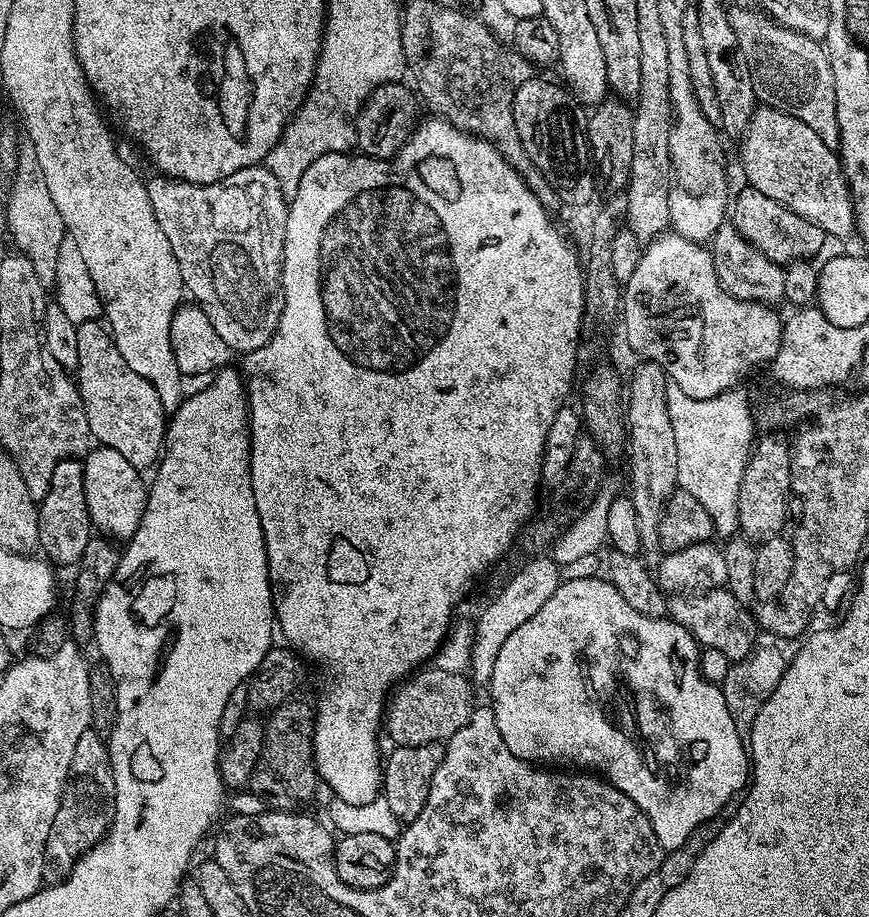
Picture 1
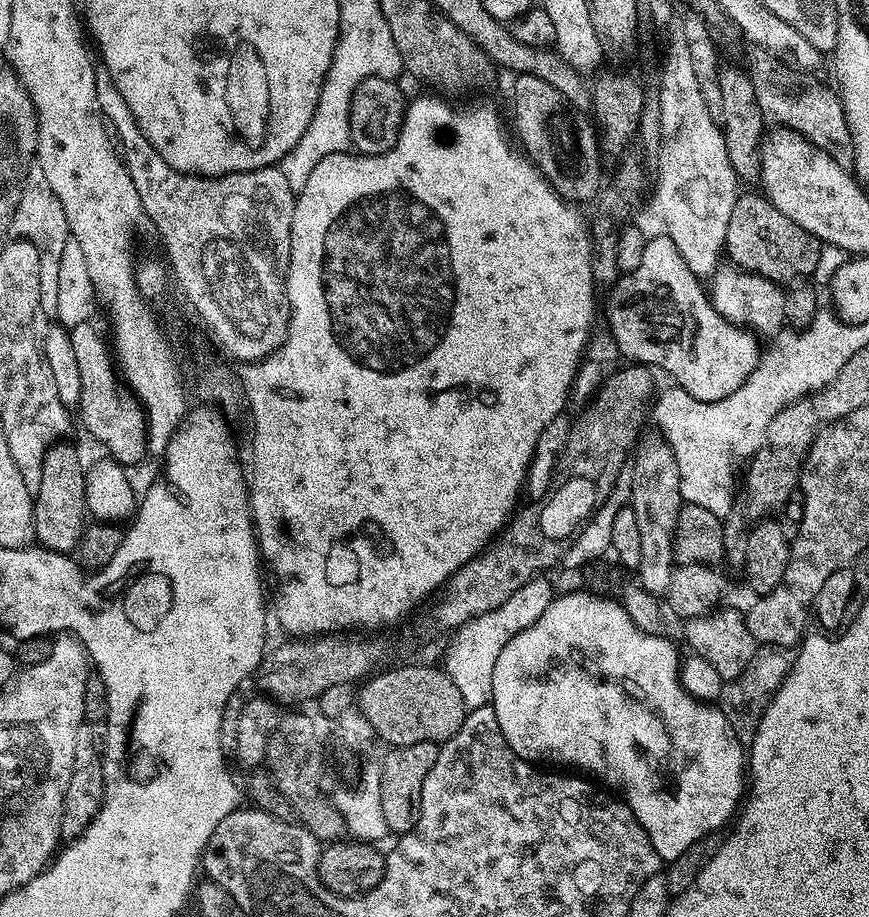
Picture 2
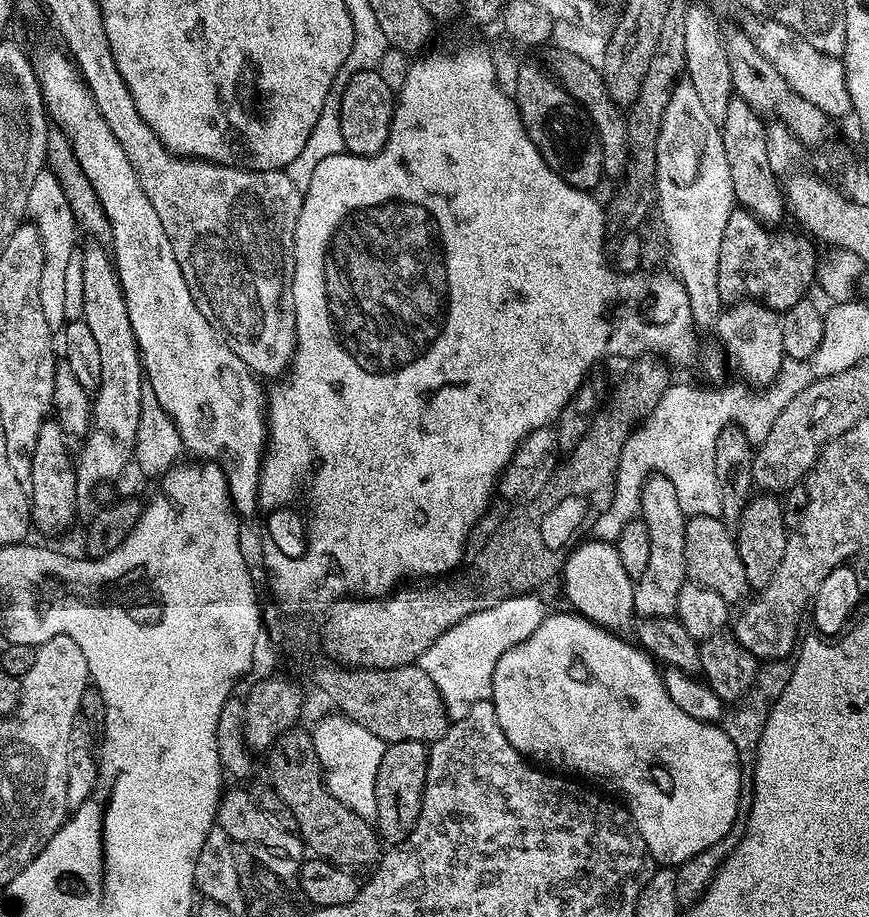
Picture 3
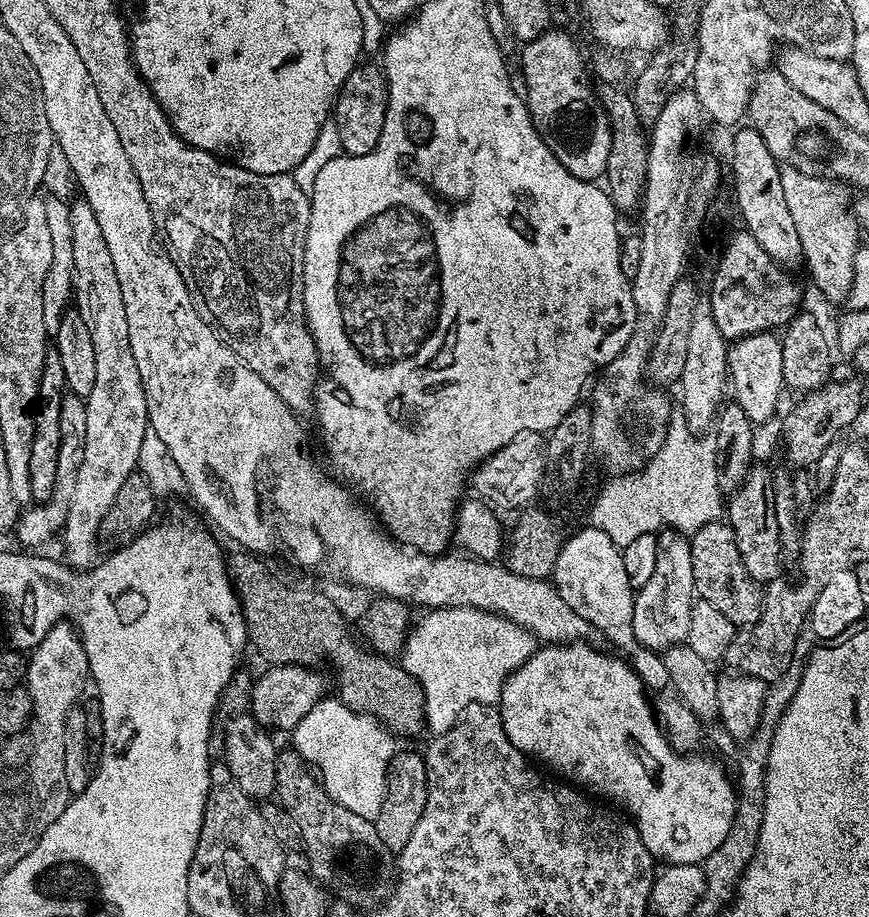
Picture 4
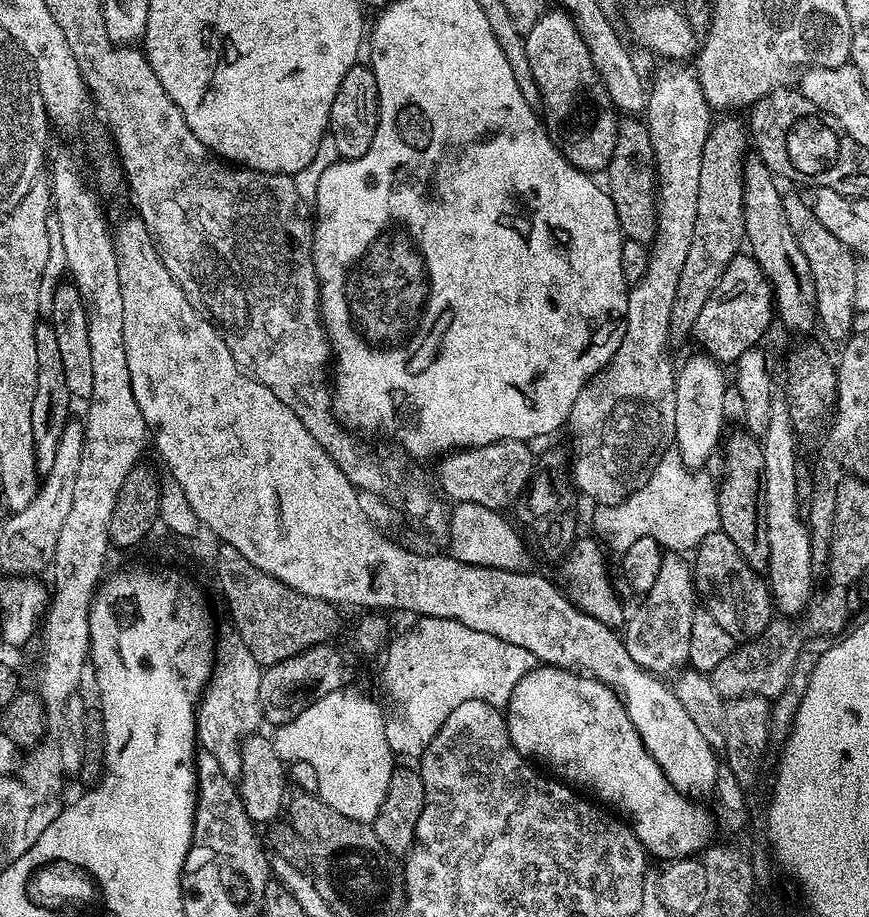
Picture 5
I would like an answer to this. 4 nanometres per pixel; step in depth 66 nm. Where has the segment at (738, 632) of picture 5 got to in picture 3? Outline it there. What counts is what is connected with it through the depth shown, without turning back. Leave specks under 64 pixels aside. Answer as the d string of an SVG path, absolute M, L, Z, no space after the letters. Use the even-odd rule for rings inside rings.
M689 516L686 520L686 566L689 577L701 588L714 590L729 605L749 595L746 566L738 554L733 529L726 527L719 516Z

